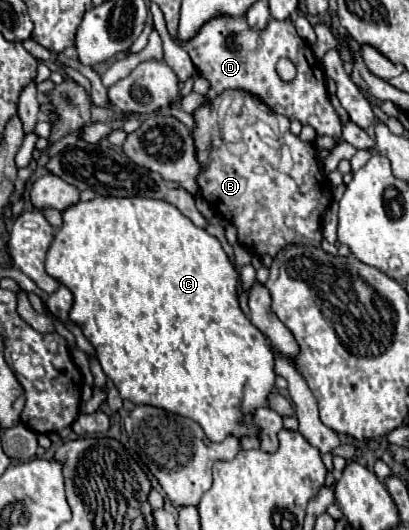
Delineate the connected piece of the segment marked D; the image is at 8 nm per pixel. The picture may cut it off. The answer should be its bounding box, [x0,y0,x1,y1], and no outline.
[178,16,340,140]

